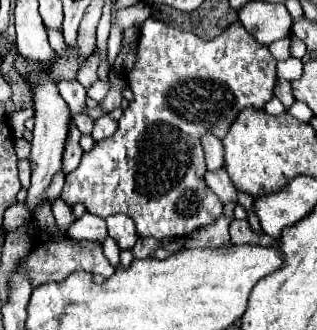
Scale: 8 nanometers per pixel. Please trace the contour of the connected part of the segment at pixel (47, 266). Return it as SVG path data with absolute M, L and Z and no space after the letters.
M63 240L63 242L37 244L27 254L27 258L23 262L23 272L31 278L33 286L41 286L41 284L49 284L49 282L61 282L61 280L65 280L65 276L69 276L75 270L85 270L85 272L101 274L101 276L107 278L107 276L113 274L115 268L103 256L101 244L91 242L91 240Z

